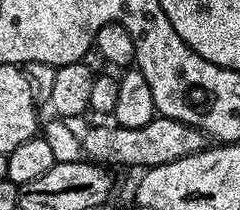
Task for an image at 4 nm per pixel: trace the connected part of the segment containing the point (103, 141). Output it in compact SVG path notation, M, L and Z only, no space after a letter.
M155 116L150 123L138 128L109 125L94 126L86 135L81 135L80 150L89 161L149 168L160 164L172 164L172 160L184 160L184 156L192 156L208 146L206 135L192 128L192 124L180 124L180 120L171 118Z

